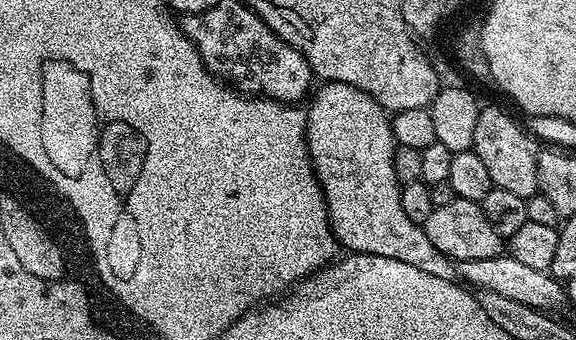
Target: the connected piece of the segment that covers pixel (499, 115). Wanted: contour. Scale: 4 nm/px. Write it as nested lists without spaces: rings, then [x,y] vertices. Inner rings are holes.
[[[488,104],[482,108],[480,120],[476,122],[473,150],[476,155],[480,155],[485,164],[494,188],[513,191],[515,195],[525,198],[532,197],[538,192],[538,149],[535,138],[521,124],[518,126],[504,110]]]

